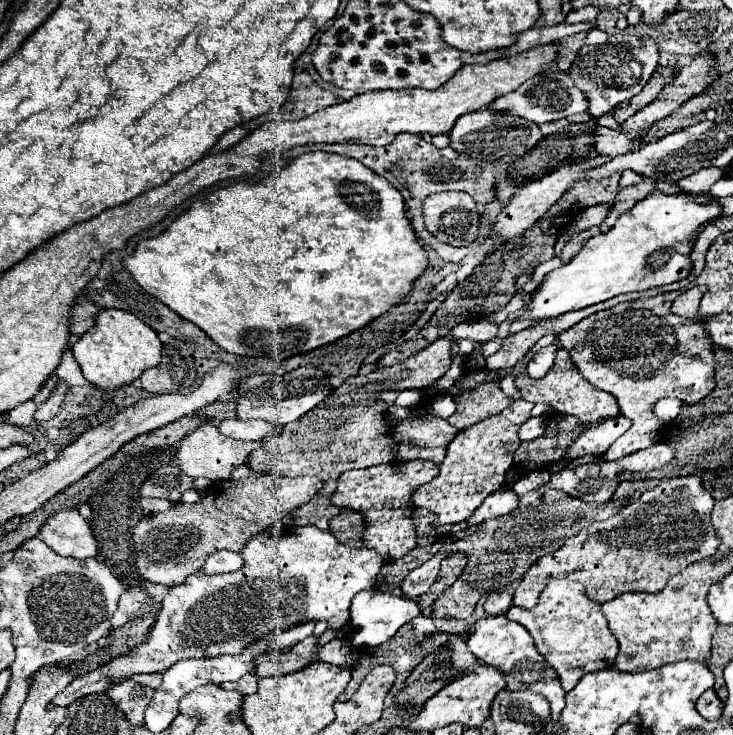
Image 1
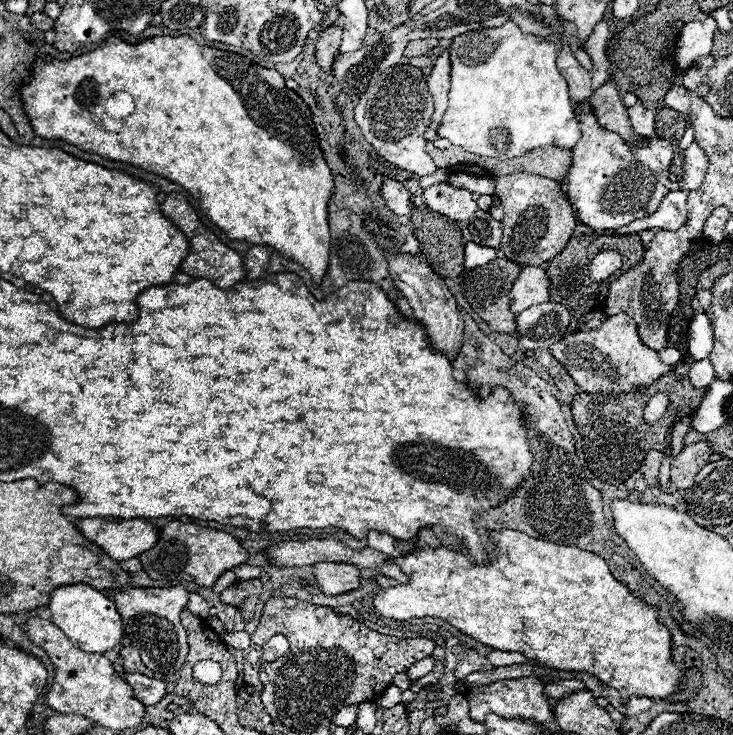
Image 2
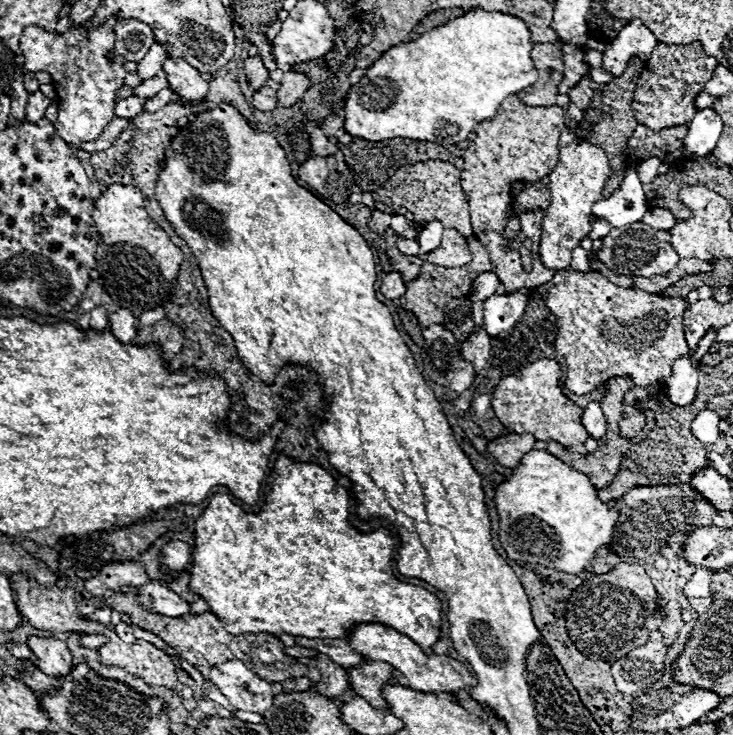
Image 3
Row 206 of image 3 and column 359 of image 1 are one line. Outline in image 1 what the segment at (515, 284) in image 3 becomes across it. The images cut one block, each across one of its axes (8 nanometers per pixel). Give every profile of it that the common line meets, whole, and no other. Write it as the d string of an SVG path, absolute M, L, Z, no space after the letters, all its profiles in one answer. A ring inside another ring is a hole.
M392 460L388 464L378 464L364 470L350 470L340 476L332 504L338 508L352 508L364 516L368 548L376 550L384 560L402 558L416 546L416 528L412 524L412 492L416 492L418 486L432 482L438 472L438 464L428 460Z

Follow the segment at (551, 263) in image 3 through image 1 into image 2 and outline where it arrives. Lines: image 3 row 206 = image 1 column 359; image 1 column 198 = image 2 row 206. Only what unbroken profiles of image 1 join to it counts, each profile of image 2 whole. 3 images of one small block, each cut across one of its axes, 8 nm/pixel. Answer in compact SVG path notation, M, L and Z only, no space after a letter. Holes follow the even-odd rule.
M576 104L574 114L580 124L582 138L578 140L578 144L572 150L572 166L568 172L568 200L574 208L574 212L578 214L578 218L582 220L582 224L588 224L594 230L614 230L614 228L630 224L632 220L636 220L640 216L648 216L648 214L656 212L660 200L668 194L670 184L672 184L668 178L670 176L668 166L670 166L672 154L674 154L672 144L664 138L652 136L652 138L644 138L644 142L646 142L644 146L628 146L620 134L610 132L596 122L596 116L590 114L588 104Z

